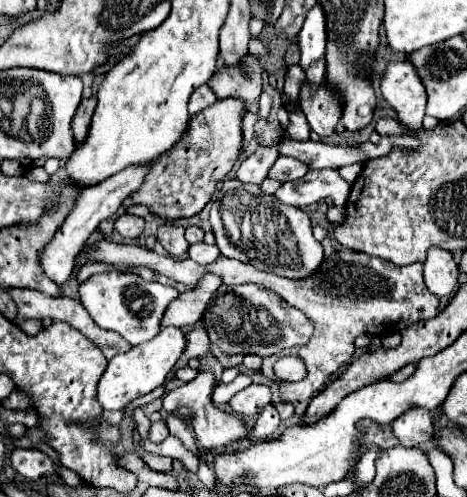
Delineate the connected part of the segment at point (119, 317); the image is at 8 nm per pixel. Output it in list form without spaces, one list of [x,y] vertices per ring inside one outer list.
[[[99,273],[91,275],[79,287],[79,301],[91,315],[91,319],[109,331],[117,331],[133,347],[153,339],[161,331],[161,317],[169,303],[179,295],[175,287],[165,287],[155,281],[145,281],[139,275],[131,273]]]

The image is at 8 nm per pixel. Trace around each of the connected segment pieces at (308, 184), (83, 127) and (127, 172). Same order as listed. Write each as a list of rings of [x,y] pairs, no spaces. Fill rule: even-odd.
[[[313,169],[297,181],[283,183],[281,189],[277,189],[275,197],[293,207],[307,207],[329,197],[337,207],[343,207],[349,191],[351,185],[339,175],[339,169]]]
[[[95,97],[83,99],[79,109],[77,109],[77,113],[75,113],[75,117],[73,117],[71,129],[73,129],[77,145],[81,145],[81,141],[85,141],[85,137],[87,137],[87,131],[89,131],[89,125],[91,125],[91,117],[95,113],[95,105],[97,105]]]
[[[149,161],[145,165],[139,165],[139,167],[127,167],[119,173],[115,173],[115,175],[111,175],[109,179],[97,183],[97,185],[79,189],[79,199],[75,201],[75,207],[71,209],[71,213],[67,215],[63,225],[57,229],[55,237],[49,241],[49,245],[45,245],[45,249],[39,255],[39,265],[51,281],[55,281],[57,285],[63,285],[73,275],[77,255],[83,251],[83,247],[85,247],[87,239],[91,237],[91,233],[95,233],[95,229],[99,227],[101,221],[115,215],[115,211],[121,207],[121,201],[125,197],[129,197],[131,193],[135,193],[143,185],[145,177],[149,175],[151,165],[153,165],[153,161]]]

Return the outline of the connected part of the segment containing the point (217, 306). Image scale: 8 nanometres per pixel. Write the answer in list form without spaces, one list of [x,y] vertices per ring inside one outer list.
[[[255,283],[221,285],[205,309],[203,323],[211,343],[227,355],[259,355],[269,357],[293,345],[303,345],[313,333],[311,321],[295,307],[281,301],[277,293]]]

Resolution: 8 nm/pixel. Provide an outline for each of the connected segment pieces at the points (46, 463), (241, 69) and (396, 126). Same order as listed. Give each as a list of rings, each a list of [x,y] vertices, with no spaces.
[[[13,449],[11,453],[11,467],[25,479],[29,481],[37,481],[41,477],[47,475],[55,475],[57,477],[57,465],[55,461],[35,449]]]
[[[247,55],[239,67],[223,67],[217,75],[209,79],[209,87],[219,99],[241,99],[245,103],[257,101],[261,97],[261,65],[255,57]]]
[[[379,119],[377,125],[375,125],[375,129],[381,135],[401,135],[401,133],[407,133],[403,129],[403,125],[399,121],[395,121],[395,119]]]

